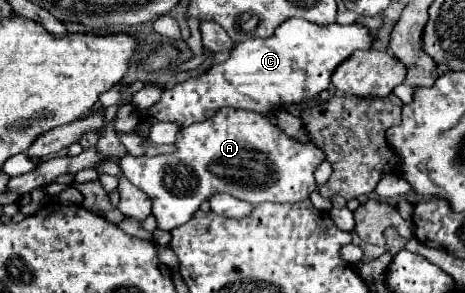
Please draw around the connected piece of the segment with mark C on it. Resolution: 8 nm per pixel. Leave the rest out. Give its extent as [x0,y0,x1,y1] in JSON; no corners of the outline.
[139,19,375,127]

